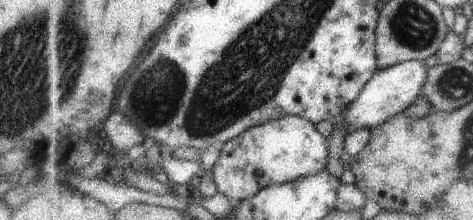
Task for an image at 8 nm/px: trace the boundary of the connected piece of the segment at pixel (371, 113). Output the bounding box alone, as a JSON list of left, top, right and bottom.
[343,60,429,136]

